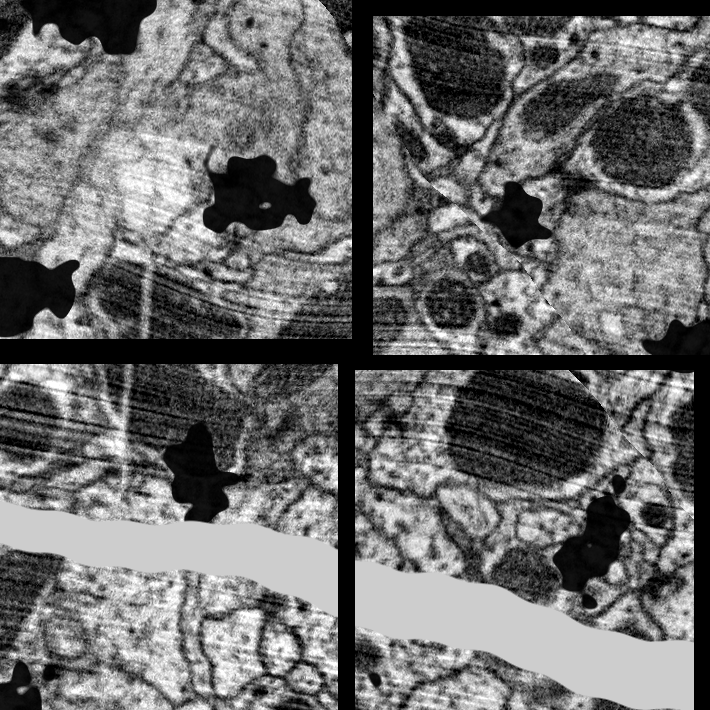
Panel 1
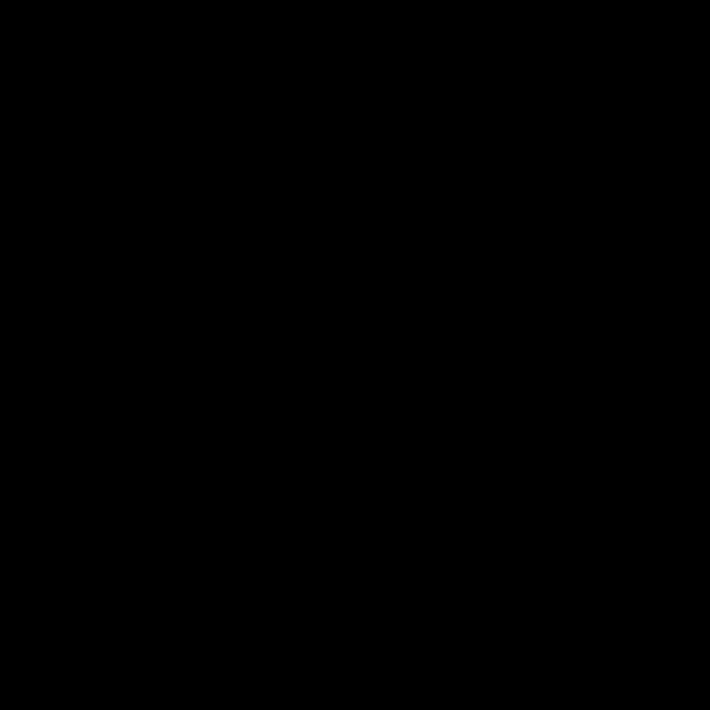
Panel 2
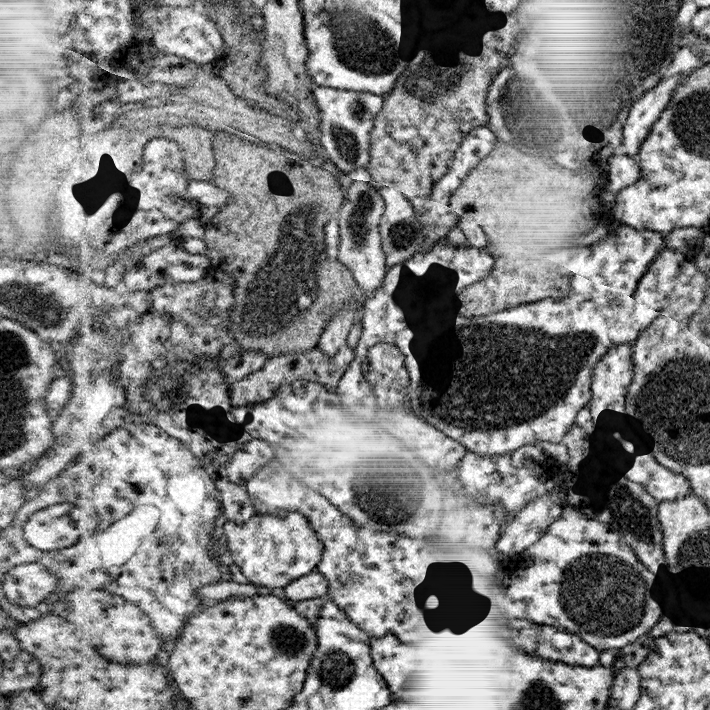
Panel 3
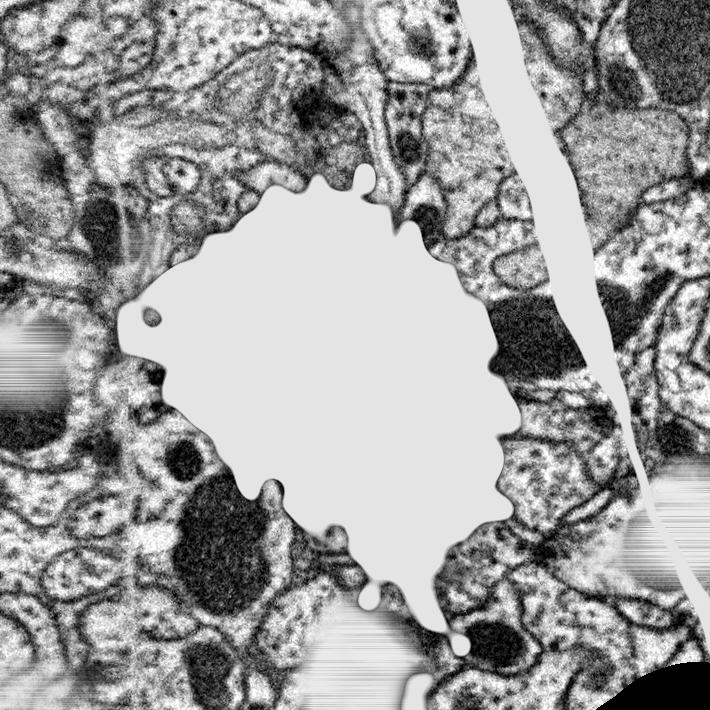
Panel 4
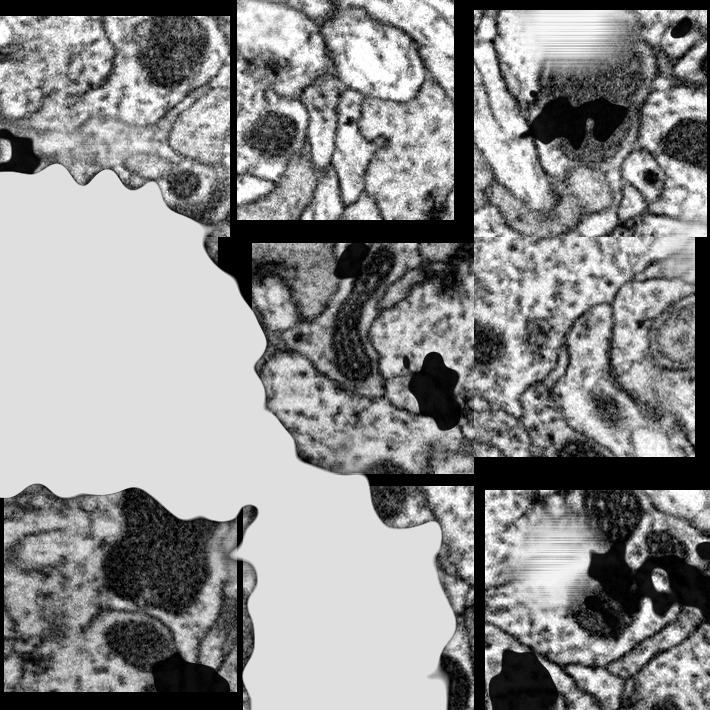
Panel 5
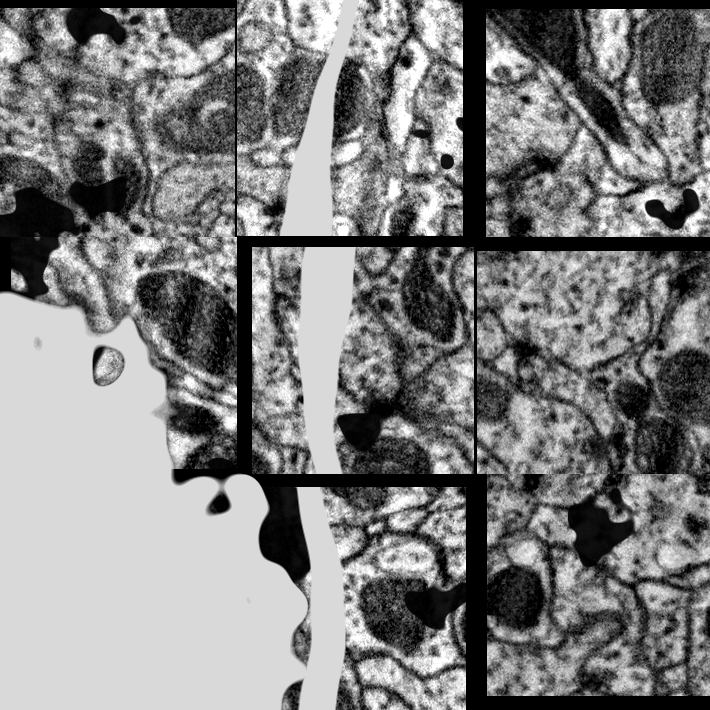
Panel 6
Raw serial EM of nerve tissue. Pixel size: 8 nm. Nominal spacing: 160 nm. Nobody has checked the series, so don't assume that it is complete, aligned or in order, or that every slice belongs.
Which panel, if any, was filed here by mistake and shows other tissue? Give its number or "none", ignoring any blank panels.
none

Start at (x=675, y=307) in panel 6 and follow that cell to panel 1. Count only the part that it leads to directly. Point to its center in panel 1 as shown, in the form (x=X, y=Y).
(x=644, y=499)

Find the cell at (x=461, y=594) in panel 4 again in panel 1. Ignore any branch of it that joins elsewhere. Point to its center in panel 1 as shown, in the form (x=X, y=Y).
(x=371, y=665)

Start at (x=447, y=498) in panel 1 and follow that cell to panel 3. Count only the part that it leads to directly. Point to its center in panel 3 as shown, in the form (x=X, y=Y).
(x=388, y=371)

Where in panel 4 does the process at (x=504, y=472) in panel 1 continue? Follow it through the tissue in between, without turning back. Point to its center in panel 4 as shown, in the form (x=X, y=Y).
(x=563, y=336)

